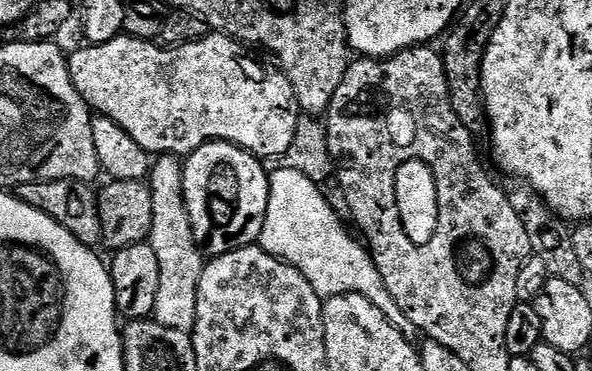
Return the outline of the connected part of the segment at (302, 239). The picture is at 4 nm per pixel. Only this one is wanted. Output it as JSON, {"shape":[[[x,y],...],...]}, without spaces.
{"shape":[[[280,169],[269,176],[268,213],[264,217],[260,240],[263,249],[292,265],[324,301],[341,295],[368,297],[368,301],[404,333],[409,343],[417,344],[420,339],[418,327],[412,325],[404,309],[392,301],[392,293],[388,293],[388,285],[384,285],[384,277],[380,277],[369,250],[350,236],[351,228],[342,224],[341,217],[326,200],[323,188],[294,169]]]}

